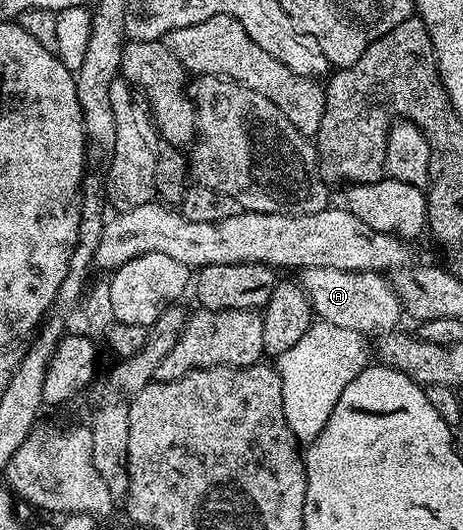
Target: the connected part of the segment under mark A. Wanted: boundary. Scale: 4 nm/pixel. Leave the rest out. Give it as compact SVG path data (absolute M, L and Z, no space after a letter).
M306 268L301 270L301 273L298 277L299 284L302 285L304 289L304 293L307 294L308 300L312 303L312 310L317 315L319 320L323 320L326 322L333 323L333 325L338 327L346 327L347 330L356 330L359 333L365 335L371 335L372 332L378 331L377 333L385 333L391 332L397 328L396 323L399 321L400 317L402 318L403 314L403 305L400 303L400 300L397 297L397 293L393 291L393 287L391 282L383 275L373 272L372 270L368 270L366 272L346 272L342 271L340 268Z

